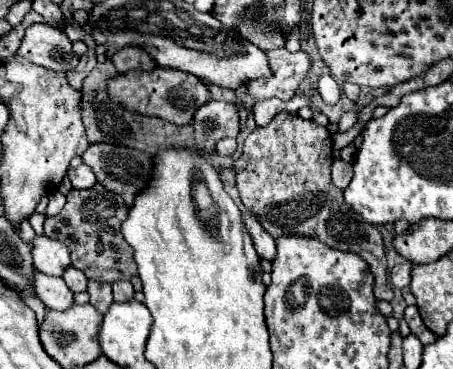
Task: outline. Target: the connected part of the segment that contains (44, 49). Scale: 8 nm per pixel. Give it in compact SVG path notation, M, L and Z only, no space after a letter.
M36 23L26 29L16 57L24 57L52 71L70 71L78 65L78 57L72 53L72 41L66 33L44 23Z

